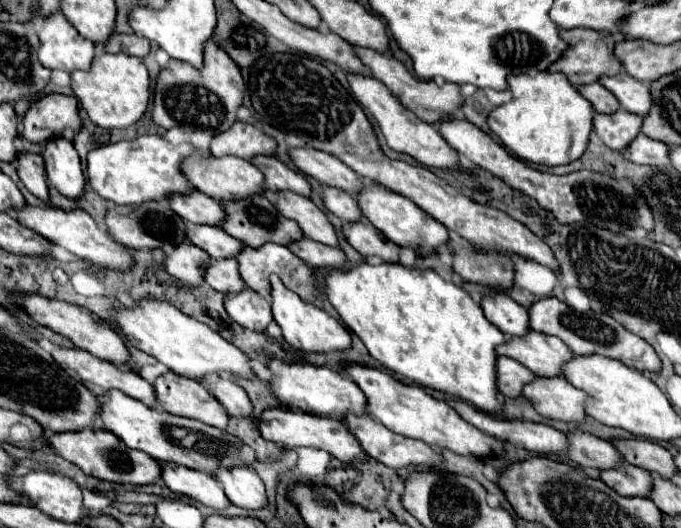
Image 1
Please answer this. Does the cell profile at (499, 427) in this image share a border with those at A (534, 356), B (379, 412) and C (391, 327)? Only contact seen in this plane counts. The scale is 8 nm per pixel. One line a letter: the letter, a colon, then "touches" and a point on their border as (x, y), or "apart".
A: apart
B: touches (472, 424)
C: touches (477, 407)

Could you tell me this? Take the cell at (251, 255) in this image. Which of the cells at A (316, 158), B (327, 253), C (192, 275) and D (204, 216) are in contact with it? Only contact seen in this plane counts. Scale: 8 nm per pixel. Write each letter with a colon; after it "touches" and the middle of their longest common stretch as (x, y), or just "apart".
A: apart
B: touches (299, 258)
C: apart
D: apart

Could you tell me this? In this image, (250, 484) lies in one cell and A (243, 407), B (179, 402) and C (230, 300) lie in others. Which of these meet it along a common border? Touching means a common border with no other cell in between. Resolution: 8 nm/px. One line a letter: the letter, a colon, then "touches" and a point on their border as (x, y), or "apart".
A: apart
B: apart
C: apart

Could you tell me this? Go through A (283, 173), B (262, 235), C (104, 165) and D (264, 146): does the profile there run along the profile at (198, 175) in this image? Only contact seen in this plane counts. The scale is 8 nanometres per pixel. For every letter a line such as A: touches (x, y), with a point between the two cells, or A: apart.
A: touches (261, 172)
B: touches (240, 198)
C: touches (181, 169)
D: touches (232, 155)

